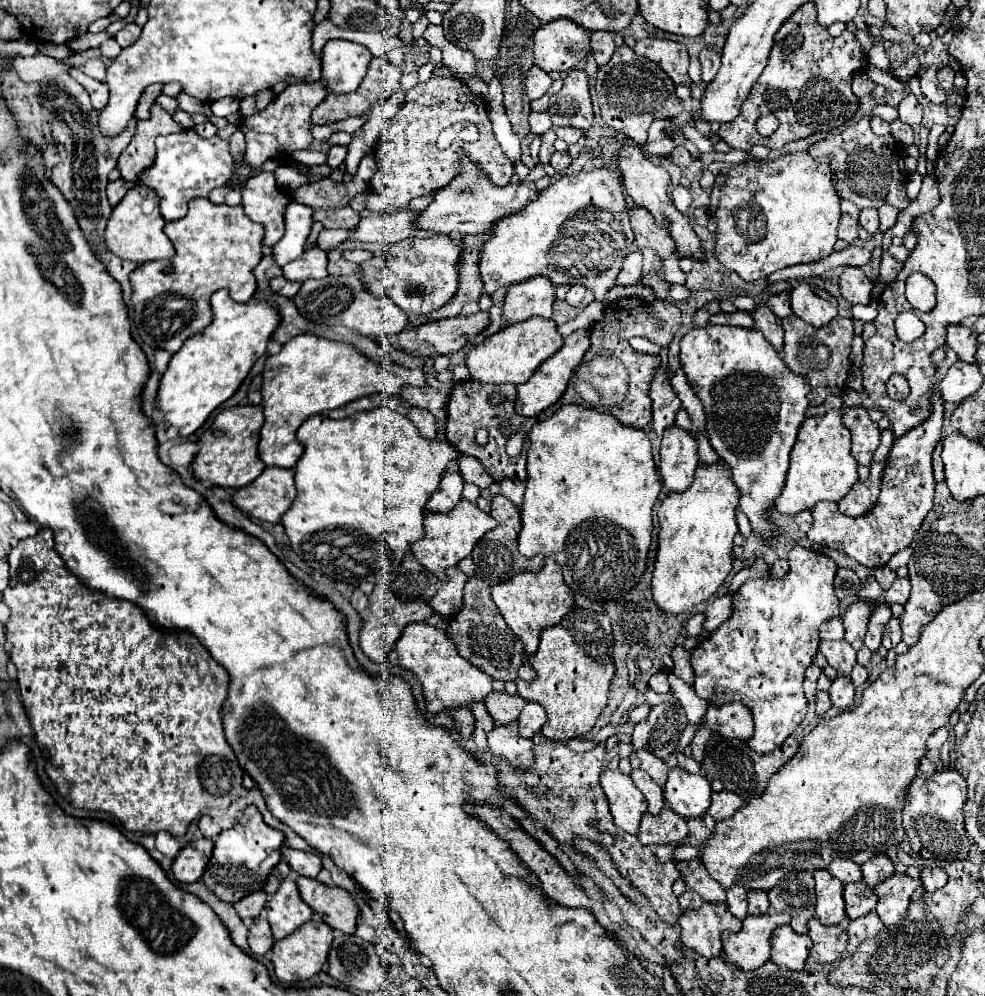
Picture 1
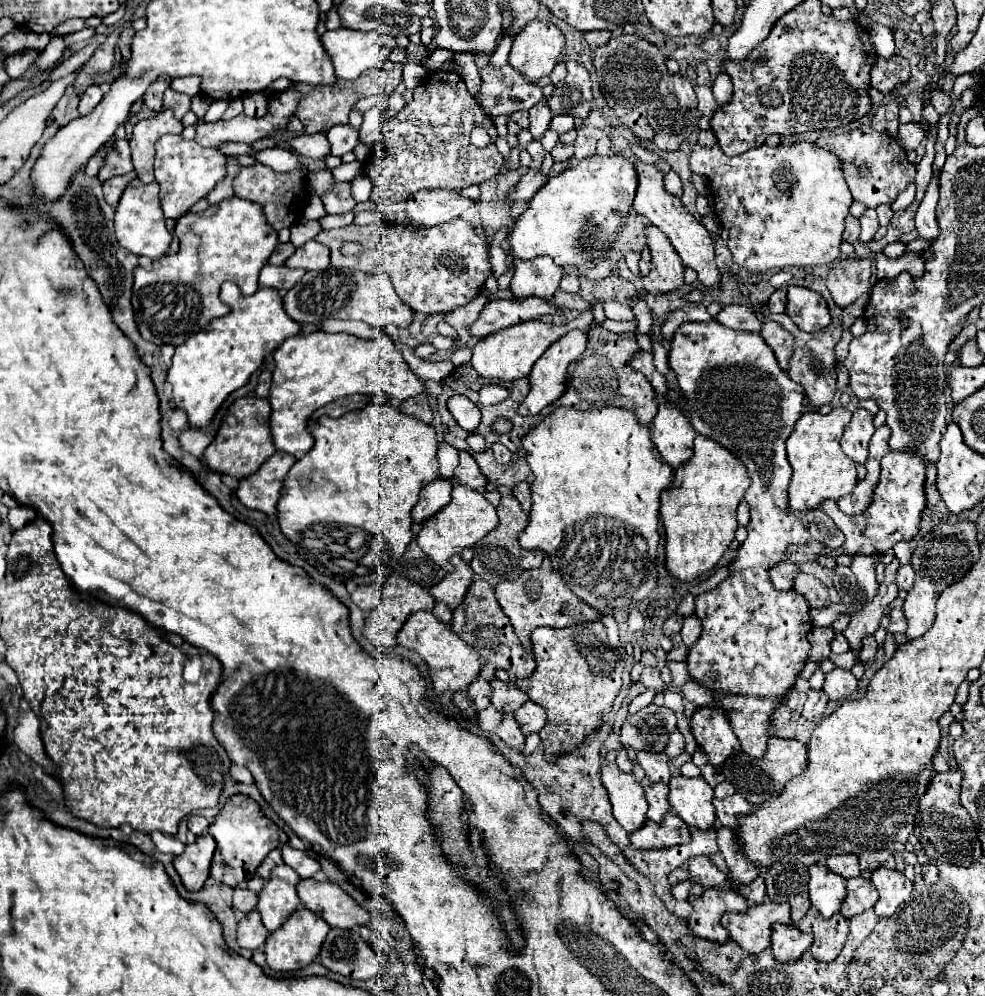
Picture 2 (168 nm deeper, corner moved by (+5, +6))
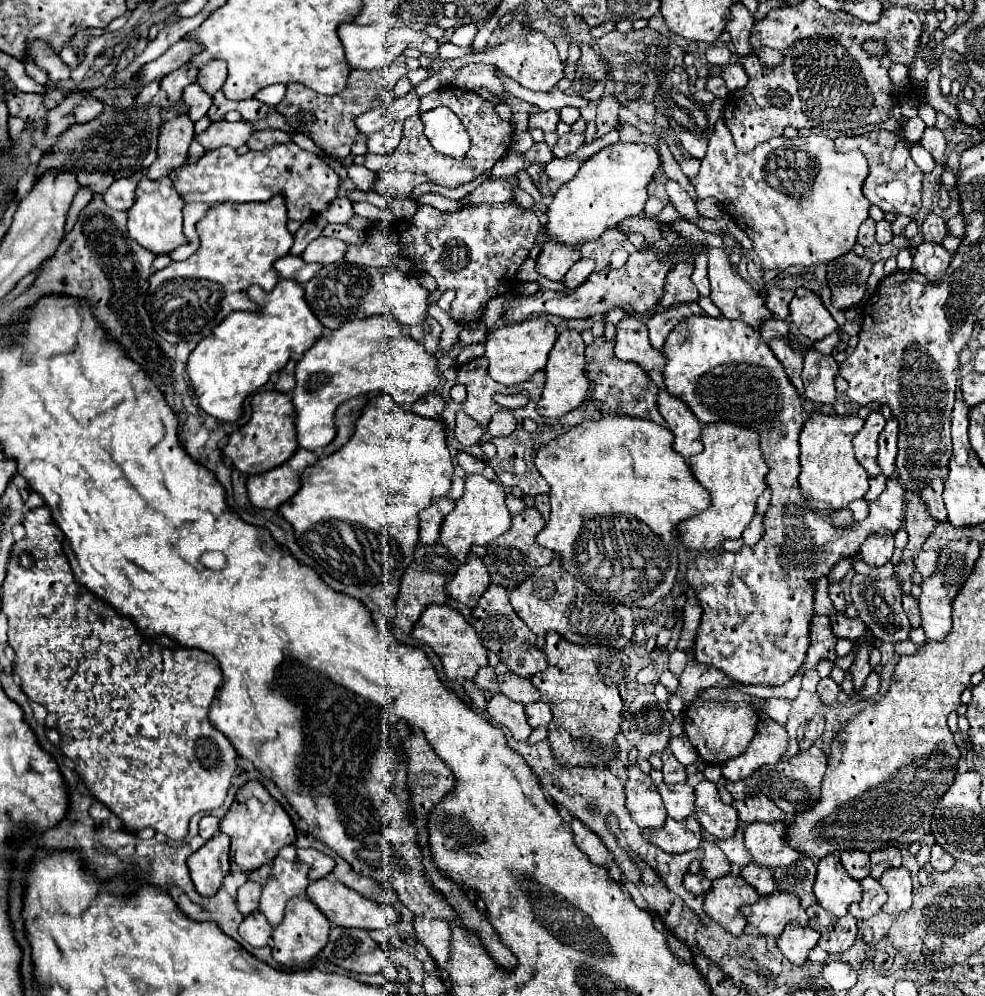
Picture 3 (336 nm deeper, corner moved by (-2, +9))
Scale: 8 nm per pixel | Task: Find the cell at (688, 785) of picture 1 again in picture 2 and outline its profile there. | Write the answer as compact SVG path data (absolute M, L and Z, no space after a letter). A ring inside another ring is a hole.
M672 777L670 779L670 805L690 827L708 831L714 827L716 813L712 805L714 789L702 779L688 777Z

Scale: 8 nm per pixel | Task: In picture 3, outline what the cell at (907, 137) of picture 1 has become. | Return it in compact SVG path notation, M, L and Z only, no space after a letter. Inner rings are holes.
M925 128L919 144L923 148L927 148L931 152L931 156L939 162L939 164L945 164L945 158L943 158L943 152L945 152L945 138L943 138L943 132L937 130L937 128Z

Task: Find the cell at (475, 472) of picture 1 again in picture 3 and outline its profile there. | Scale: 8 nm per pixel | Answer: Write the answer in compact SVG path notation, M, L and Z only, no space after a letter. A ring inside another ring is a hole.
M457 452L457 464L465 470L465 474L483 474L489 480L497 478L493 468L487 462L483 462L483 460L467 454L467 452Z

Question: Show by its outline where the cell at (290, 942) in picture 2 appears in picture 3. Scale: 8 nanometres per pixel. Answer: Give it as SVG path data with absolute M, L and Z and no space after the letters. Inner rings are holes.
M295 898L291 902L287 902L285 908L285 918L283 922L273 930L273 958L277 964L293 968L297 964L305 964L311 958L315 958L327 944L329 940L329 920L325 918L325 914L307 898Z

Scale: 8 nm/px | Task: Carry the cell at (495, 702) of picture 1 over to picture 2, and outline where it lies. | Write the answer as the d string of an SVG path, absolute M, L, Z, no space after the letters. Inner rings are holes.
M494 679L492 683L492 705L500 711L514 713L518 707L522 707L528 701L528 695L516 687L516 683L504 683Z

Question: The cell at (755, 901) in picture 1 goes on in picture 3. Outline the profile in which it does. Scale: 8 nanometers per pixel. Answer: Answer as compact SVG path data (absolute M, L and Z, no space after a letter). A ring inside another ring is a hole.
M747 864L745 868L741 868L739 874L745 882L749 882L759 896L767 896L775 892L775 884L773 884L773 872L767 868L759 868L757 864Z

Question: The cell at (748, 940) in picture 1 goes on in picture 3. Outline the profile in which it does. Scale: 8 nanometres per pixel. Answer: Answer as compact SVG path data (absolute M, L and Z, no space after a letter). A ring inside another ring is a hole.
M775 892L771 896L763 896L759 898L759 902L751 904L751 906L741 906L739 908L741 914L747 918L747 924L755 926L759 930L761 936L773 936L773 938L779 938L783 928L791 922L791 920L797 920L801 926L807 926L807 914L805 910L799 906L799 898L795 894L787 894L787 892Z

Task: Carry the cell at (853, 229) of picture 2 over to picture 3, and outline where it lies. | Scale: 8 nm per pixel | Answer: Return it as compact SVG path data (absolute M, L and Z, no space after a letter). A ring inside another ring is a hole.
M867 218L867 220L861 224L857 242L859 242L861 246L871 246L871 244L875 242L875 220L873 220L873 218Z

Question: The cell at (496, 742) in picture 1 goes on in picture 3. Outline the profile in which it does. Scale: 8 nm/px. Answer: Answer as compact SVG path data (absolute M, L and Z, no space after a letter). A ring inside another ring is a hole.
M495 694L489 700L487 712L489 712L491 720L501 724L501 726L505 726L515 740L523 740L525 742L529 738L531 726L527 724L523 706L519 702L513 702L507 696L503 696L503 694Z

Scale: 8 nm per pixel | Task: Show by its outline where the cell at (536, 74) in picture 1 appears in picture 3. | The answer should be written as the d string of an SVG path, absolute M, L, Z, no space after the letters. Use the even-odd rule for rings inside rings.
M467 64L465 68L455 72L453 84L457 88L469 88L471 92L485 88L491 94L495 94L497 98L505 98L507 90L505 90L503 80L497 72L499 70L493 64Z

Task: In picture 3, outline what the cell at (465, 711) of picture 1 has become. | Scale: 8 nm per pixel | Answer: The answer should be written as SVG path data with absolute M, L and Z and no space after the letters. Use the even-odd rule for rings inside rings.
M463 682L463 688L465 688L465 694L473 700L473 704L479 708L479 710L485 710L489 700L491 700L491 694L489 692L483 692L481 688L475 686L475 682Z

